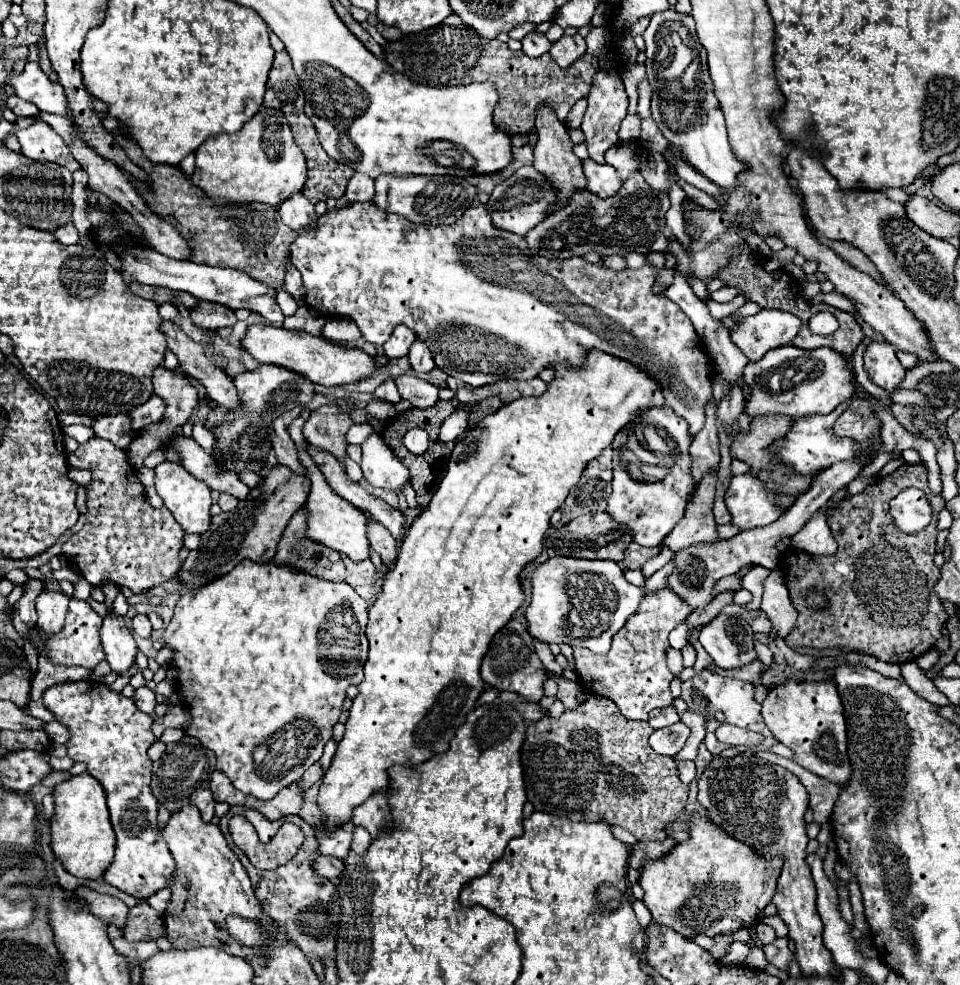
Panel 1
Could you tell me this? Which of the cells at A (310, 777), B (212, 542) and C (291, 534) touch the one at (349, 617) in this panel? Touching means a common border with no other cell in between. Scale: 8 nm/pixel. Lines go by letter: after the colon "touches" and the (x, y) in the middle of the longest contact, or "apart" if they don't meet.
A: touches (308, 768)
B: touches (223, 574)
C: touches (307, 571)

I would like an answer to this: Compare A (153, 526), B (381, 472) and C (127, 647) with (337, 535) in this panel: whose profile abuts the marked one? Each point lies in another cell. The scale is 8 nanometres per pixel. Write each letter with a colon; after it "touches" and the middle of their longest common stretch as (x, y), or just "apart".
A: apart
B: apart
C: apart

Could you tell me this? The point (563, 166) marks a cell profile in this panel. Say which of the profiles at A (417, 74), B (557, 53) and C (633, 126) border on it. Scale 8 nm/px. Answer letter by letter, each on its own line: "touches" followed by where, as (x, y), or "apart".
A: touches (553, 110)
B: apart
C: apart

